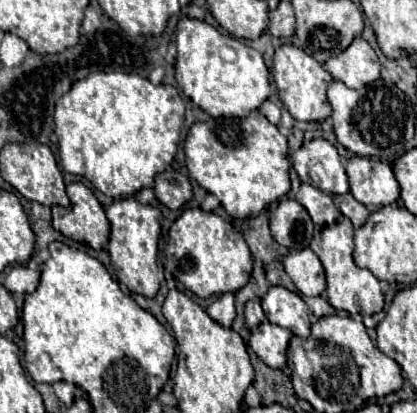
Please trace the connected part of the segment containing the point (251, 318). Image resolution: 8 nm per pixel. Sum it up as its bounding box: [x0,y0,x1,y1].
[244,299,266,326]

